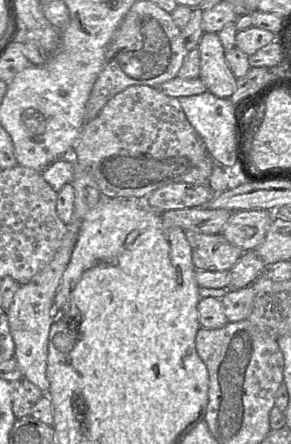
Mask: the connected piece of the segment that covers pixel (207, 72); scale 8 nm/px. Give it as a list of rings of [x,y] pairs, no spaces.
[[[203,33],[197,48],[200,52],[199,78],[215,96],[230,98],[236,90],[237,79],[226,61],[218,34]]]

